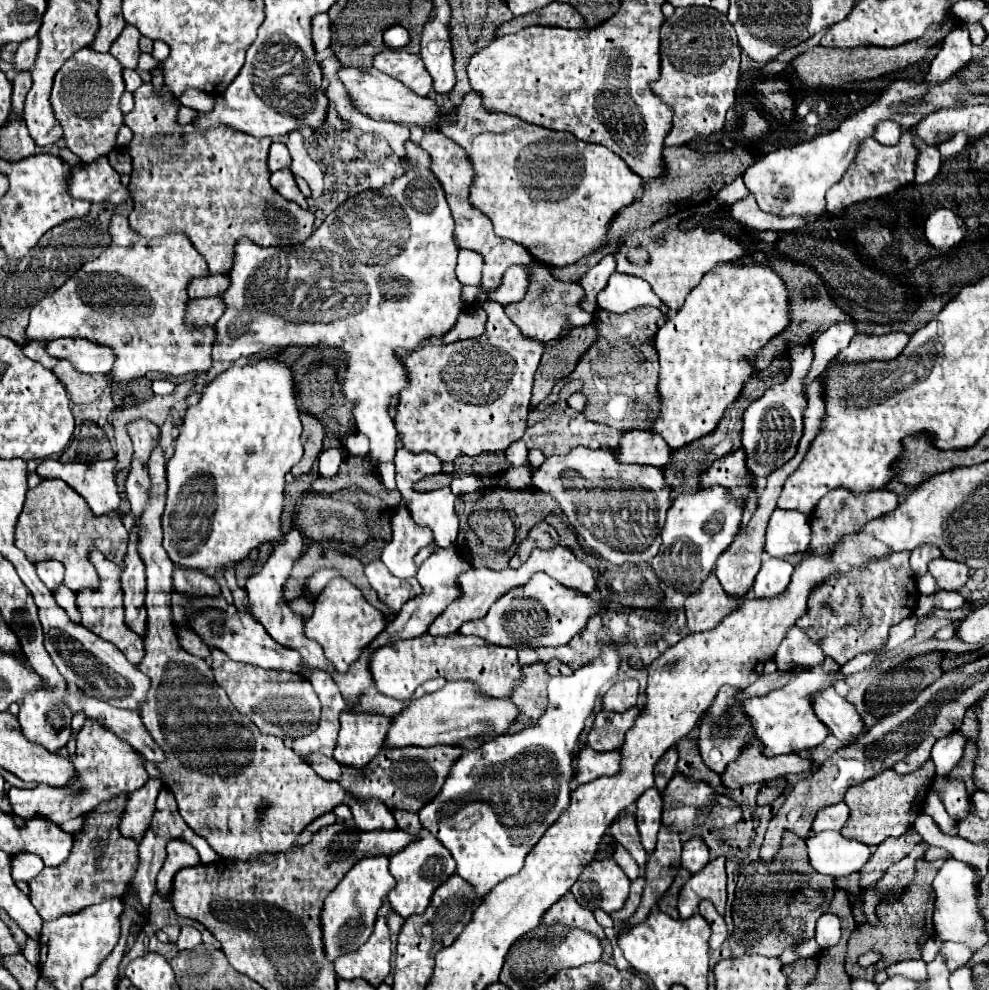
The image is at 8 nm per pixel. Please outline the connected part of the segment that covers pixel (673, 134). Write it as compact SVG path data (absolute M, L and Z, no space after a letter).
M700 6L676 8L660 30L660 60L660 78L654 80L650 88L654 96L668 104L674 112L672 130L668 132L664 146L684 146L694 138L722 132L726 108L736 102L736 84L740 76L740 46L726 14L720 14L714 8Z

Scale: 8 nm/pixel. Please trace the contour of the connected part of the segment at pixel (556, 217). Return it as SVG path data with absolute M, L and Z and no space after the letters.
M478 92L462 96L462 104L450 108L438 126L440 132L460 144L474 162L476 176L470 186L472 206L488 214L498 236L528 246L530 254L546 266L574 264L584 254L602 246L608 222L622 206L638 200L638 190L642 190L642 178L606 146L582 142L568 132L548 130L524 122L518 116L488 112L480 104Z

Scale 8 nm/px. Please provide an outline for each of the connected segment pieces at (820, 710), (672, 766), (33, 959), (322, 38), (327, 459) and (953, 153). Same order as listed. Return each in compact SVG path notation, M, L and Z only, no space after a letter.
M834 688L820 692L814 700L816 716L830 728L830 732L844 744L850 744L866 732L856 706L842 698Z
M670 748L654 766L654 778L656 778L656 788L660 792L664 792L664 788L668 786L668 782L674 778L676 774L676 762L678 762L678 754L676 748Z
M28 936L26 946L24 946L24 952L22 952L22 954L26 956L26 960L28 960L30 964L38 966L38 956L40 956L40 950L38 950L38 940L34 940L34 938L30 938L30 936Z
M316 14L312 18L312 44L314 50L326 50L330 46L330 20L328 14Z
M328 448L320 456L322 456L318 462L320 476L322 478L334 478L338 474L342 460L346 458L346 448Z
M958 134L958 138L952 138L952 140L946 140L942 144L942 164L948 164L950 160L954 160L956 156L960 156L964 152L968 144L968 136L966 134Z

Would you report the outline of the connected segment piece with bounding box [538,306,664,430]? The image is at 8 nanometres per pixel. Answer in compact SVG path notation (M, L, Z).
M640 306L624 314L596 310L592 324L598 330L598 338L582 354L582 360L578 360L576 370L552 388L550 396L544 402L540 402L538 410L556 404L562 386L578 378L584 382L586 420L608 424L616 430L632 430L632 428L648 430L648 420L656 416L658 364L656 364L656 350L650 344L646 344L646 340L650 340L656 334L658 320L664 320L664 314L650 306Z

